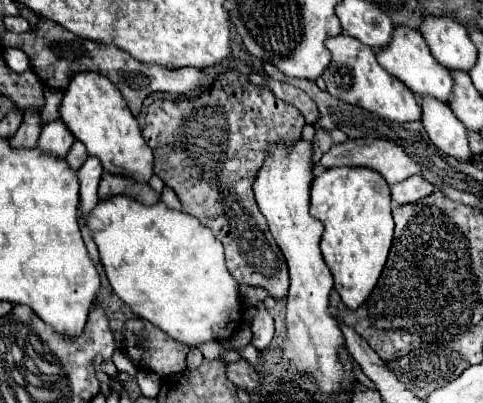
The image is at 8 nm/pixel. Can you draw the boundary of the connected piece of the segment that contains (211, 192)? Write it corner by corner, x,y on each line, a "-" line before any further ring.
234,60
232,68
220,74
214,80
214,84
204,88
198,96
178,100
156,100
148,106
142,136
154,152
154,174
158,174
166,186
174,188
182,202
182,212
198,218
222,242
226,252
226,266
234,280
238,284
264,288
274,298
278,298
288,292
288,268
274,236
268,230
266,218
254,202
252,184
256,172
262,168
268,148
276,142
294,144
302,136
306,120
296,108
292,108
292,104
276,98
270,88
248,84
248,76
252,72
266,76
264,70
256,70
242,60

